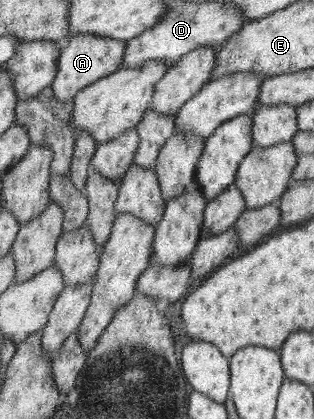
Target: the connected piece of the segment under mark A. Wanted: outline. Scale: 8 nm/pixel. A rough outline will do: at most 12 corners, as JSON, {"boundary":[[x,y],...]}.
{"boundary":[[71,35],[51,89],[62,102],[124,67],[127,42]]}

